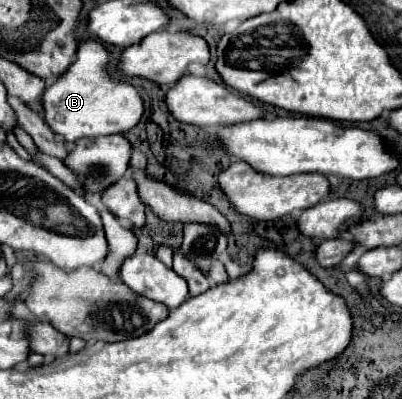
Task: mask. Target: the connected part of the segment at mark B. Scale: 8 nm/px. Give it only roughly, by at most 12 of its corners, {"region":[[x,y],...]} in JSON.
{"region":[[83,40],[43,94],[65,142],[123,134],[145,112],[135,86],[107,70],[111,50]]}

